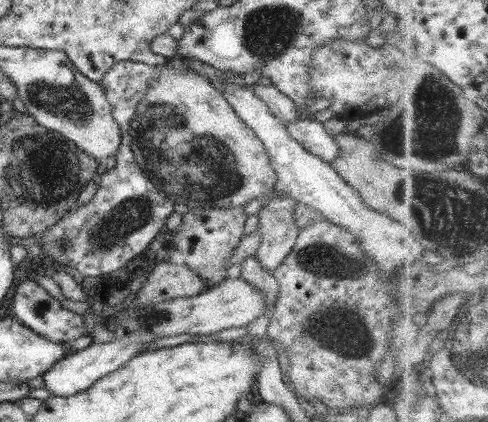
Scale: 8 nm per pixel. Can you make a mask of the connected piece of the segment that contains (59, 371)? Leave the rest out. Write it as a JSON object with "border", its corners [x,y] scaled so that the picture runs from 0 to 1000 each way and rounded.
{"border":[[[254,789],[240,794],[234,810],[217,810],[213,815],[186,813],[178,825],[141,839],[127,853],[109,860],[109,865],[86,889],[88,919],[94,919],[102,936],[121,941],[137,941],[174,927],[189,915],[193,903],[201,900],[234,877],[242,874],[246,865],[258,863],[270,844],[287,839],[281,832],[303,818],[311,803],[318,803],[305,789]]]}

